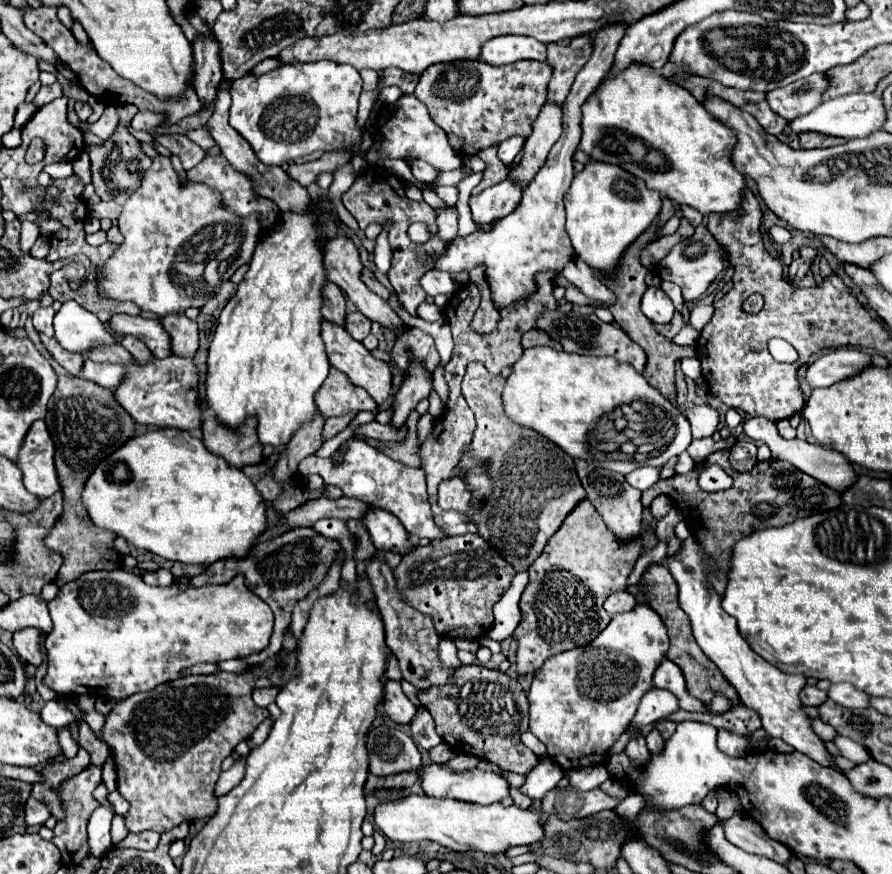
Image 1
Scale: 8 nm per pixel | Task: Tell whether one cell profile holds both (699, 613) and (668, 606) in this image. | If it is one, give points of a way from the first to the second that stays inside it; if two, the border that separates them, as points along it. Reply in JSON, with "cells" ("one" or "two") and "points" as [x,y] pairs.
{"cells":"two","points":[[664,563],[668,566],[672,577],[677,581],[679,604],[690,618],[693,634],[698,645],[716,665]]}

